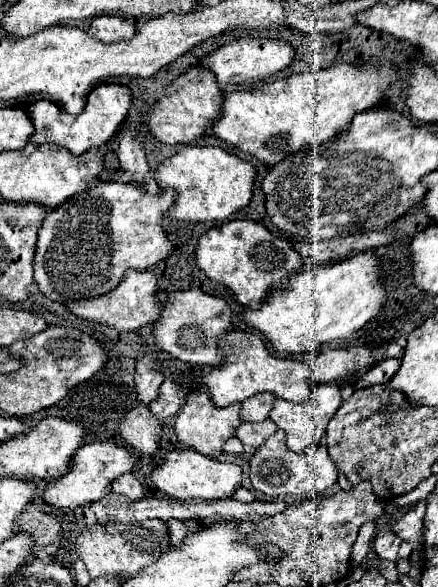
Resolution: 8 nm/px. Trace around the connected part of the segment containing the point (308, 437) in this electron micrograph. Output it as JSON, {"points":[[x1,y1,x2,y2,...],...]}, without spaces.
{"points":[[319,383,315,385,311,397,303,403,291,403,285,399,275,401,275,409,271,411,271,419,277,423,279,429,287,433,287,447,295,453,305,451,311,445,319,445,321,439,325,437,327,423,335,415,337,407,341,405,341,391,335,383]]}

